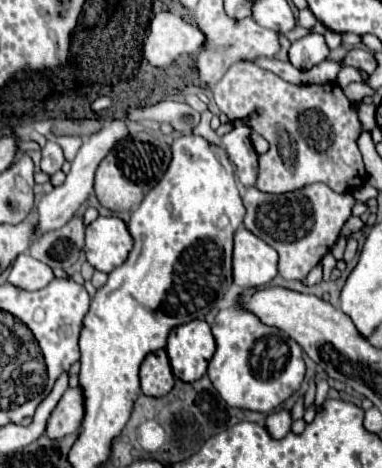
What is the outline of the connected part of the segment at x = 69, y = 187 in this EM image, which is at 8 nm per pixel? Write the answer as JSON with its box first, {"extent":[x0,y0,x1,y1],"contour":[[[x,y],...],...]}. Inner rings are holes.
{"extent":[36,119,128,237],"contour":[[[108,119],[108,121],[104,123],[104,127],[102,127],[98,133],[90,135],[90,137],[84,141],[84,145],[80,147],[76,159],[72,161],[72,169],[70,169],[70,173],[66,175],[66,181],[64,181],[60,187],[56,187],[50,195],[44,195],[44,197],[42,197],[42,201],[40,201],[40,205],[38,205],[40,225],[38,225],[36,237],[40,237],[42,233],[46,233],[46,231],[50,231],[50,229],[60,229],[62,225],[66,225],[66,223],[74,217],[74,213],[80,209],[80,205],[82,205],[82,203],[90,197],[90,193],[92,193],[96,167],[98,167],[100,161],[110,153],[112,145],[116,145],[116,141],[124,139],[126,135],[128,135],[128,125],[126,125],[126,121]]]}

